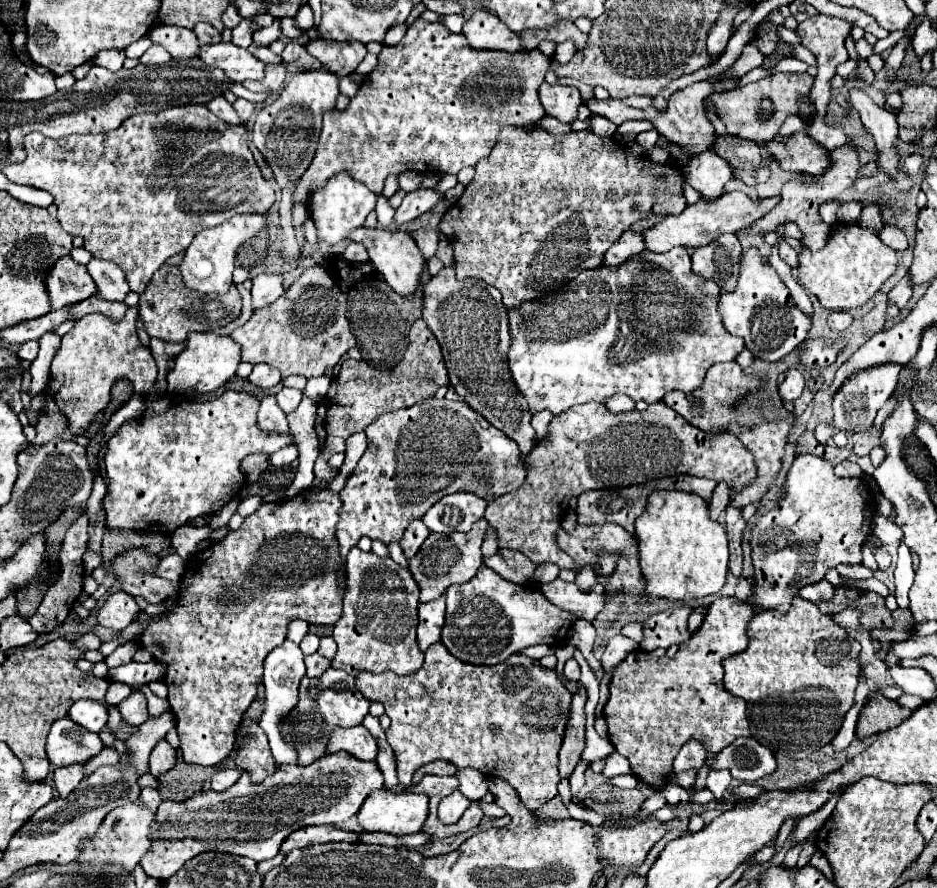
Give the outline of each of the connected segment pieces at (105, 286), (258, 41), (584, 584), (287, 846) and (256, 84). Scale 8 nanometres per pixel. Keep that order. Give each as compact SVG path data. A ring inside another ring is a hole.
M92 259L88 263L88 273L98 287L98 297L106 301L124 301L130 291L126 283L126 273L112 261Z
M276 19L272 27L264 27L264 29L256 31L252 35L252 41L254 41L254 45L270 45L272 41L278 39L278 35L280 35L280 19Z
M584 567L578 574L576 574L575 583L582 591L589 592L597 583L597 576L590 567Z
M310 825L306 829L294 831L280 847L282 853L290 853L296 847L310 847L316 843L358 843L358 833L344 831L334 825Z
M266 65L266 77L262 81L244 81L242 85L250 91L264 91L264 89L272 89L274 93L280 91L284 87L286 81L286 71L288 65Z

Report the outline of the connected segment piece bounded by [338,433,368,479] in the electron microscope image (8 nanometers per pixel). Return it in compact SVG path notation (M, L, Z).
M354 433L352 437L348 437L348 441L346 441L346 459L344 459L344 465L342 465L340 473L338 473L342 479L350 477L350 473L358 465L356 461L362 457L362 453L366 451L366 447L368 447L366 433Z

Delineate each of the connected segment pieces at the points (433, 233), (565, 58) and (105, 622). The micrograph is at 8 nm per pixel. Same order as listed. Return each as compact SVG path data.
M428 211L428 213L424 213L418 219L408 223L408 231L412 231L410 235L418 243L420 251L422 251L422 255L426 259L430 259L436 253L436 247L438 247L438 225L440 225L442 217L444 217L442 213Z
M566 41L566 43L562 43L562 45L556 47L556 59L554 59L554 61L556 61L556 63L568 63L574 53L576 53L574 45Z
M120 591L120 593L114 593L106 599L104 607L98 611L98 623L102 627L122 631L124 627L128 627L136 619L138 613L140 613L140 607L136 605L134 597Z

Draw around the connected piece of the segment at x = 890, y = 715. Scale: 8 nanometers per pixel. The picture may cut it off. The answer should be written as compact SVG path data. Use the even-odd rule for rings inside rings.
M874 695L872 701L868 701L868 705L860 713L856 735L860 739L876 735L878 731L884 731L884 729L900 725L910 715L912 715L912 709L900 707L896 701L890 701L886 697Z

